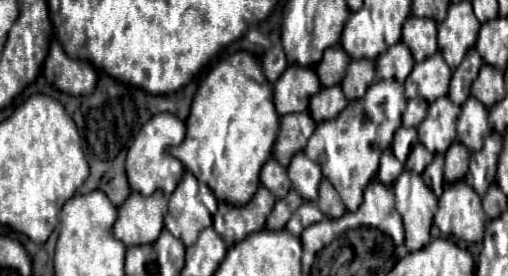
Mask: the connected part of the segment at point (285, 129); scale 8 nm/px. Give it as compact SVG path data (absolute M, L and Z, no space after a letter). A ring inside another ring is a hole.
M296 114L282 116L282 118L280 118L280 132L278 132L278 138L276 138L272 156L274 156L282 166L288 166L290 160L292 160L292 156L294 156L296 152L304 150L304 146L306 146L306 138L304 138L302 132L300 132Z

